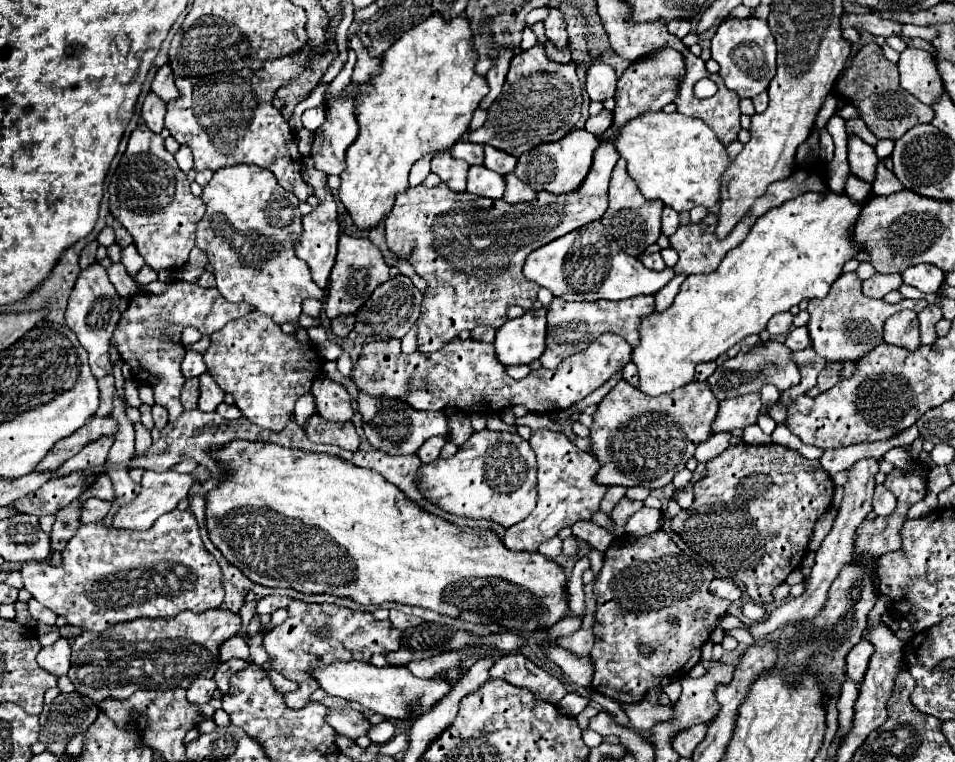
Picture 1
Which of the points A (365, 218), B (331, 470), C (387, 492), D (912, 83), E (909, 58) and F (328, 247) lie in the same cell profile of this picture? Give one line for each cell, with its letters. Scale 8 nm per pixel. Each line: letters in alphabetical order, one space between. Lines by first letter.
A
B C
D E
F

